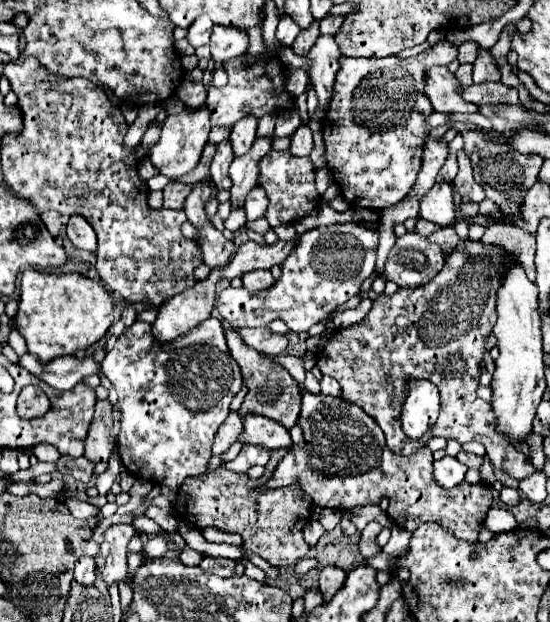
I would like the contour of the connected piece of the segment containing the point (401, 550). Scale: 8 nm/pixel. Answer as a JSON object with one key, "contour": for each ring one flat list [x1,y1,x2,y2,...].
{"contour":[[395,525,391,530,391,537,388,543,382,548,382,552,398,557,403,556,409,550,411,533]]}

